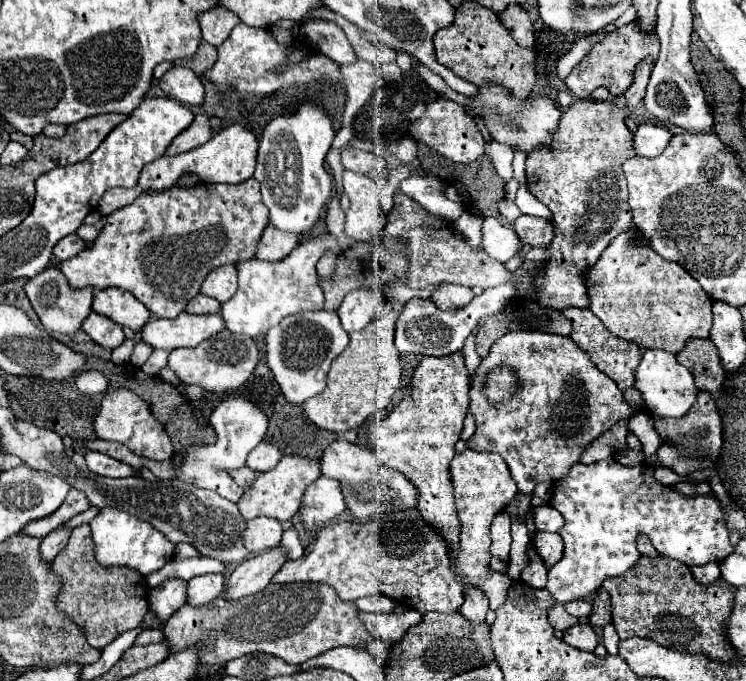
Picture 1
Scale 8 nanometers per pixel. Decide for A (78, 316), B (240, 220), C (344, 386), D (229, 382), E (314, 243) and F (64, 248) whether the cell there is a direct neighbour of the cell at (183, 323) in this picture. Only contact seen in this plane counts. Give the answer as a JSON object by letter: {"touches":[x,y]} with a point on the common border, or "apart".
{"A":"apart","B":{"touches":[168,318]},"C":"apart","D":{"touches":[198,343]},"E":{"touches":[222,320]},"F":"apart"}

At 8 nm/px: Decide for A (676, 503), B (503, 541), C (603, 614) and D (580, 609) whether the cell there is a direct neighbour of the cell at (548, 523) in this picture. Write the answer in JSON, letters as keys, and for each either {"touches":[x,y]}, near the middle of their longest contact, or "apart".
{"A":{"touches":[560,514]},"B":"apart","C":"apart","D":"apart"}

